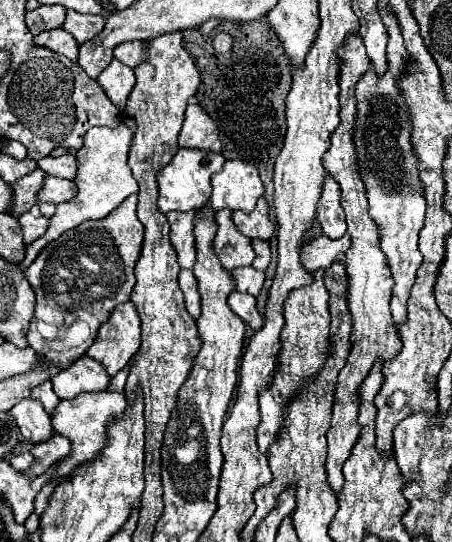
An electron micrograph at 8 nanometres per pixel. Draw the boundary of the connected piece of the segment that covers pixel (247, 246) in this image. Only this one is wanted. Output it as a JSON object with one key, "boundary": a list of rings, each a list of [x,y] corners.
{"boundary":[[[231,210],[217,212],[217,236],[215,236],[215,252],[221,260],[221,266],[225,270],[233,270],[239,266],[249,266],[255,258],[255,252],[251,248],[251,240],[243,236],[237,226],[231,220]]]}

